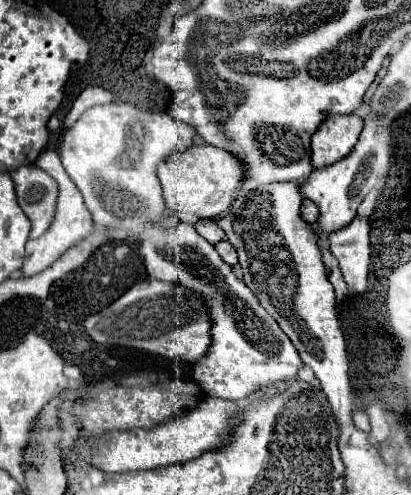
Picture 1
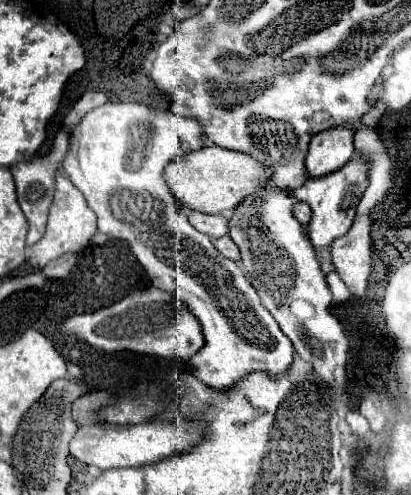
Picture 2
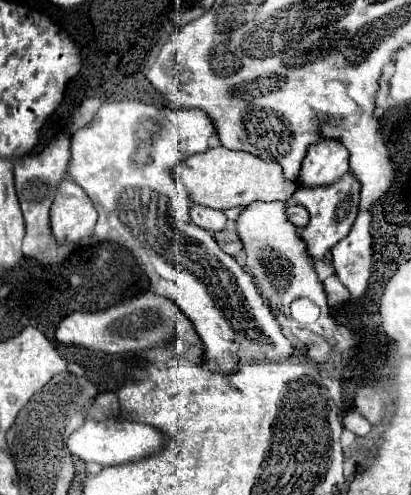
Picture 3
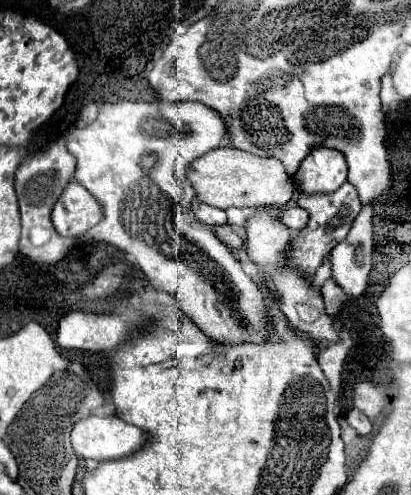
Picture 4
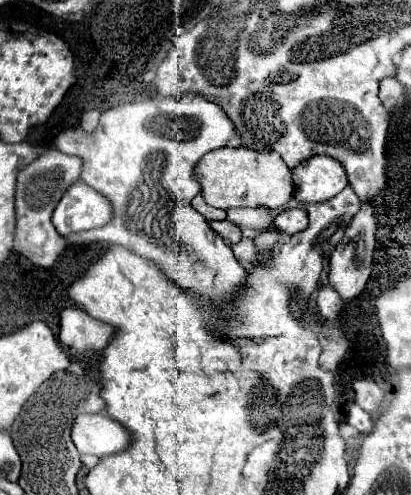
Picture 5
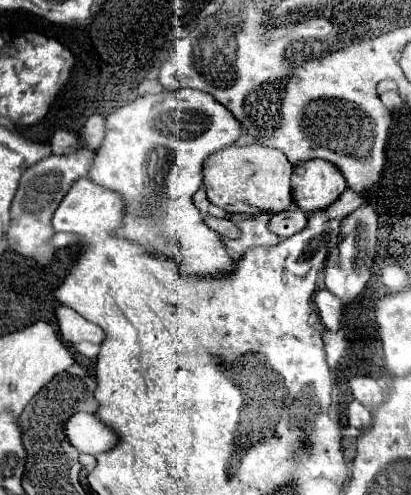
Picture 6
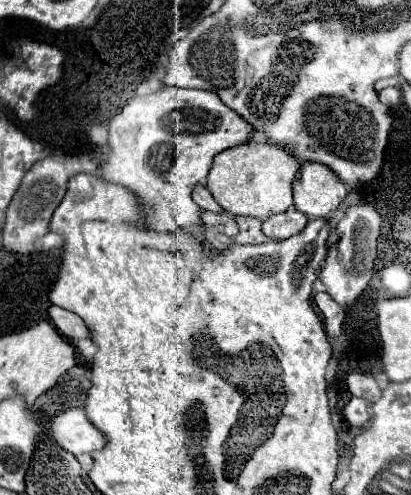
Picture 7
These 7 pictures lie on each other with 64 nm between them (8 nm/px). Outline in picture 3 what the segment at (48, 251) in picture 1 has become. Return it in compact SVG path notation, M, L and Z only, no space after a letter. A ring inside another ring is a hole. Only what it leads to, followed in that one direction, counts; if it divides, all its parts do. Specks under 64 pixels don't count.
M64 178L58 184L56 198L50 208L50 228L58 244L76 244L88 236L96 226L98 212L86 192Z

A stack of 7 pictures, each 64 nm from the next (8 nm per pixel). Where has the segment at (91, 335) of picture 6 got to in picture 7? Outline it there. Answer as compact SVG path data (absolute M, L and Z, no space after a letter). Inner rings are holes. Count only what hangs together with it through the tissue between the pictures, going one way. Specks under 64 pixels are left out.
M50 306L48 314L54 320L60 334L64 334L68 340L80 340L80 338L90 338L92 336L88 326L74 312L68 312L60 306Z

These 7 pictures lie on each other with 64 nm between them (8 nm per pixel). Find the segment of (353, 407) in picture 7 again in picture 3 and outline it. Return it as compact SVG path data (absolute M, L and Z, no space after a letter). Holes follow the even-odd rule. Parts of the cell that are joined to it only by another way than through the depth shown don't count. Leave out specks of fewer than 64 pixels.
M350 410L344 416L344 426L348 430L352 430L356 436L366 436L368 434L368 420L362 414L358 414L356 410Z

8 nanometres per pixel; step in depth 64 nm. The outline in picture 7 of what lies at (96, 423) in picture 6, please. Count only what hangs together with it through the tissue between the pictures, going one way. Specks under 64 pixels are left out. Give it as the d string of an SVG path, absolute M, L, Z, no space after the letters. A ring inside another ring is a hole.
M68 408L66 412L56 414L56 418L46 424L46 430L52 432L50 436L72 454L90 454L104 448L106 444L106 436L96 426L92 426L80 408Z

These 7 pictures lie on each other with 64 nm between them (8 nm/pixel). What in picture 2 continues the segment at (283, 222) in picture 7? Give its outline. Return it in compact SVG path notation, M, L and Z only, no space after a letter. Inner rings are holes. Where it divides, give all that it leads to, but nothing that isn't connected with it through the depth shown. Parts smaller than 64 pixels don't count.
M298 202L298 204L294 206L294 216L300 220L300 224L302 224L302 226L306 226L306 224L310 222L310 218L312 218L312 212L310 212L308 204Z

